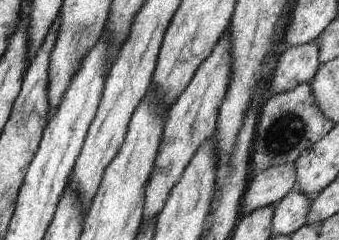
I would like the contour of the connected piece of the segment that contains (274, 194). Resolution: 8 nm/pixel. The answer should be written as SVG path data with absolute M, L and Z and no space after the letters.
M293 163L271 166L258 175L252 175L245 186L241 202L241 216L269 205L275 205L295 188Z

